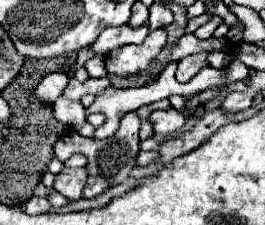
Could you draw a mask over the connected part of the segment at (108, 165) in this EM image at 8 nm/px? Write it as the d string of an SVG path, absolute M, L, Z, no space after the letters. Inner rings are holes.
M129 112L127 116L123 116L121 120L121 128L115 132L115 136L111 138L105 138L105 140L97 140L97 156L89 158L83 158L83 154L73 154L65 166L69 168L79 168L79 166L85 166L87 164L87 170L89 170L89 178L87 178L87 184L83 188L83 198L97 198L101 196L101 192L109 190L111 186L123 182L129 172L137 166L137 152L139 152L139 138L137 138L137 130L139 128L139 116L135 112ZM127 128L127 130L125 130Z

